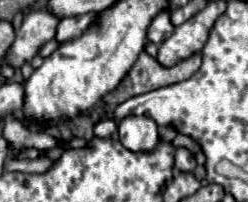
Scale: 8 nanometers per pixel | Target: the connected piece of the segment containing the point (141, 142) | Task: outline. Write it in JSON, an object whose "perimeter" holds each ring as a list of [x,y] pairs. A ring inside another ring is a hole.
{"perimeter":[[[127,116],[119,122],[119,138],[131,152],[151,152],[159,144],[159,130],[147,116]]]}

